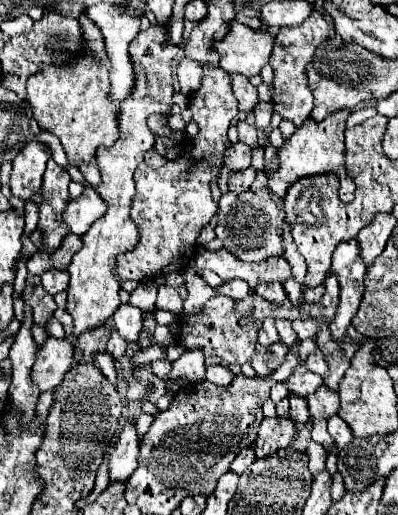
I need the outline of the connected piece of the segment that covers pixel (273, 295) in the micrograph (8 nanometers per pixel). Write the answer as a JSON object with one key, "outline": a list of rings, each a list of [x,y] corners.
{"outline":[[[267,283],[267,285],[259,285],[259,287],[255,287],[255,293],[257,293],[257,295],[261,295],[263,299],[267,299],[267,301],[275,303],[275,305],[283,305],[283,303],[285,303],[285,299],[287,299],[287,295],[285,295],[285,291],[283,291],[283,285],[281,285],[281,283]]]}

